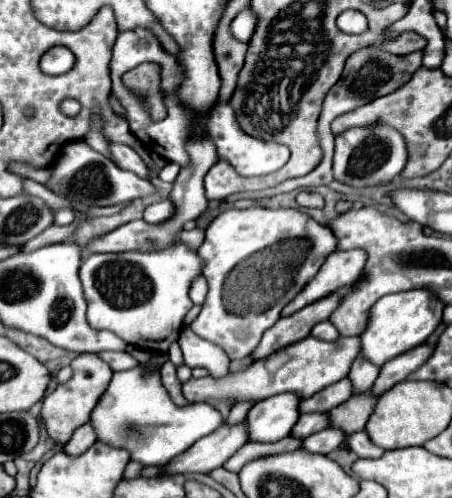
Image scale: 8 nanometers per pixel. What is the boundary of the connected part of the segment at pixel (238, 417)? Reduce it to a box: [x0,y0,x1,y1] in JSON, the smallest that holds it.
[228,401,254,423]

